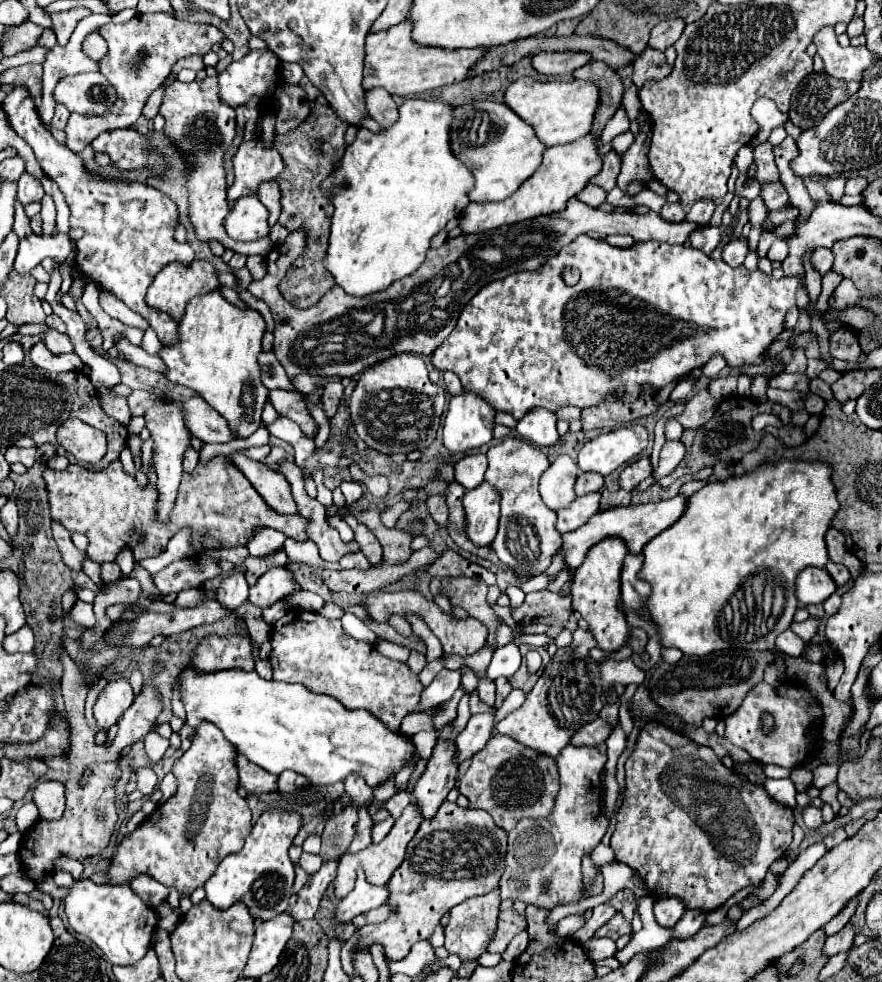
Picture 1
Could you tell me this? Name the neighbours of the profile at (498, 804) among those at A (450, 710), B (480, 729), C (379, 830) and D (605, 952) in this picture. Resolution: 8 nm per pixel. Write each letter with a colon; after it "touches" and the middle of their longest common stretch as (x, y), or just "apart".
A: apart
B: touches (483, 747)
C: apart
D: apart

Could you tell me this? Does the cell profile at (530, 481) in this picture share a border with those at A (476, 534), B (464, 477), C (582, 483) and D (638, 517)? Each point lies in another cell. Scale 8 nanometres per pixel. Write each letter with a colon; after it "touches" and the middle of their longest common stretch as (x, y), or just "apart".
A: touches (500, 507)
B: touches (487, 466)
C: apart
D: touches (561, 542)

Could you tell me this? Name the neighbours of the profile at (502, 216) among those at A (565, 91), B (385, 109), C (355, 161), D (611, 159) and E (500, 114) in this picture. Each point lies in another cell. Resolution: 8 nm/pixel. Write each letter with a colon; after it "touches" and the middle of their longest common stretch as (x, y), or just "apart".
A: touches (570, 142)
B: apart
C: touches (464, 209)
D: touches (599, 169)
E: touches (517, 189)

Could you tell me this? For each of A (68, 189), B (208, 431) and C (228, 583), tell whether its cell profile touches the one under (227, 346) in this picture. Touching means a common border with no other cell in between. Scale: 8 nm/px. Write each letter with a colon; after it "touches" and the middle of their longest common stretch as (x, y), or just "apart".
A: touches (178, 336)
B: touches (218, 413)
C: apart

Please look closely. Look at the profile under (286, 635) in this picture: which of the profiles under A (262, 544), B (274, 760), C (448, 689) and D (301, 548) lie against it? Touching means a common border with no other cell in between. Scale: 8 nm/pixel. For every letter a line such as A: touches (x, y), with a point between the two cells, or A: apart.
A: apart
B: touches (338, 701)
C: touches (420, 698)
D: apart

